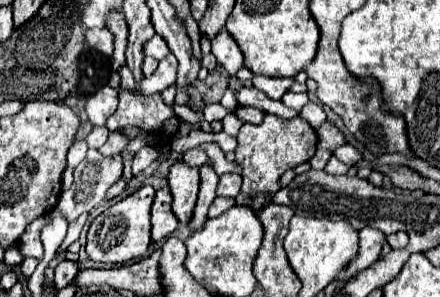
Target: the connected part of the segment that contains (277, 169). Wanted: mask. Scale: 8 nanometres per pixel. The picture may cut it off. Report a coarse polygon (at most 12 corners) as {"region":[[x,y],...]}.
{"region":[[266,114],[236,136],[246,196],[276,194],[280,176],[316,152],[302,120]]}

